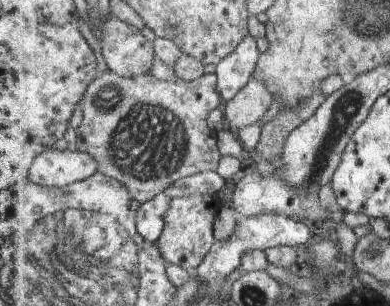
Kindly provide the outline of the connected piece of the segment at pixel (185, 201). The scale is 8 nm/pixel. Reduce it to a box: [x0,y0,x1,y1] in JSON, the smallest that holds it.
[157,195,224,271]

